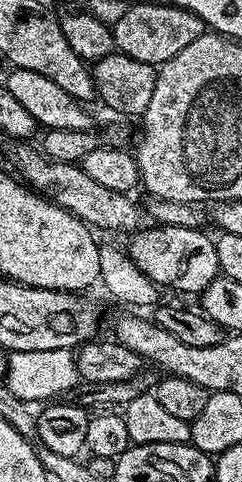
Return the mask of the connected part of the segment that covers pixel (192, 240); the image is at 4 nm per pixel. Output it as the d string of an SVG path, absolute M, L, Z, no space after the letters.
M147 226L130 237L129 255L134 264L160 289L172 288L175 292L201 294L220 275L215 240L205 233L185 226Z

